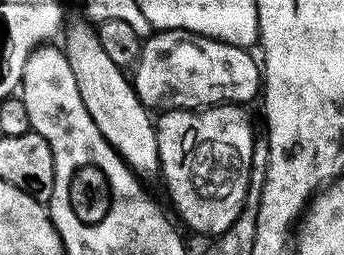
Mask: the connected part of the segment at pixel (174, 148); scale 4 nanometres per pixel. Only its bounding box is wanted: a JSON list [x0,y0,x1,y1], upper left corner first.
[155,104,252,234]

